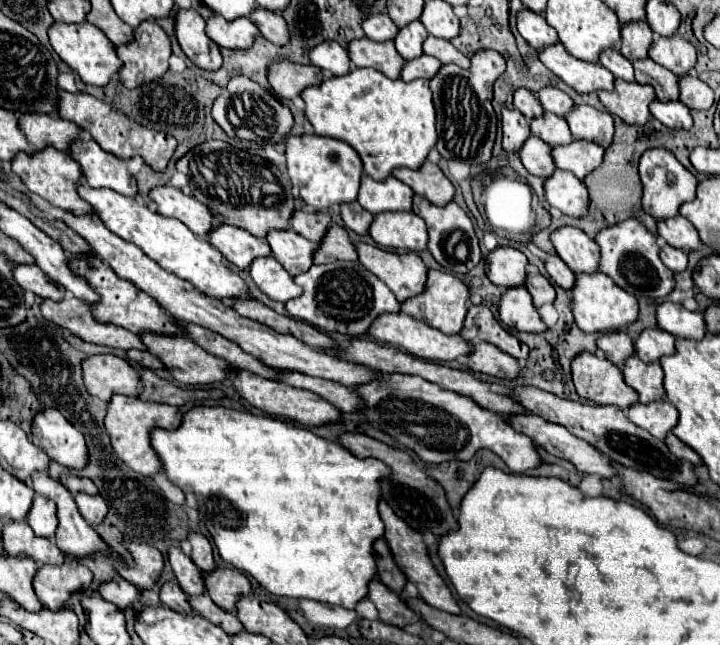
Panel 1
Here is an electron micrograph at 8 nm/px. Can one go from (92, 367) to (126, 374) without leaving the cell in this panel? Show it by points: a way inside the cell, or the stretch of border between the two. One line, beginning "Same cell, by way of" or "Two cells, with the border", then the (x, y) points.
Same cell, by way of (109, 375)

